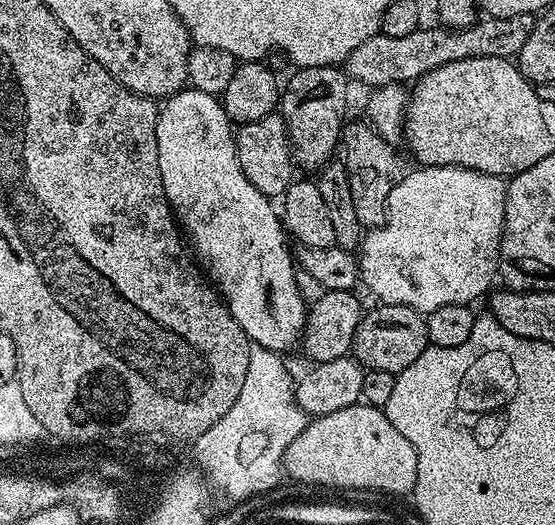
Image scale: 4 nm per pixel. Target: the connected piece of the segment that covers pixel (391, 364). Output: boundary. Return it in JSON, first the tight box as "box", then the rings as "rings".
{"box":[353,303,428,373],"rings":[[[380,303],[379,308],[364,311],[361,322],[357,326],[353,345],[354,359],[364,369],[380,368],[383,372],[399,373],[405,366],[417,362],[423,351],[428,348],[427,321],[424,313],[400,304]]]}

